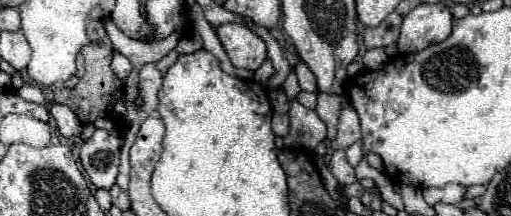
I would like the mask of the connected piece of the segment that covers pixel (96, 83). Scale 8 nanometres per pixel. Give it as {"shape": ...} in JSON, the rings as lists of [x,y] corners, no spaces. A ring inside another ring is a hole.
{"shape":[[[91,22],[87,32],[89,32],[89,38],[91,38],[91,44],[81,48],[81,54],[85,58],[85,74],[71,90],[63,90],[63,92],[57,94],[57,100],[65,102],[81,118],[83,124],[85,122],[94,122],[100,116],[107,117],[112,115],[114,104],[122,99],[125,90],[124,83],[113,74],[113,70],[109,66],[113,46],[111,46],[109,38],[105,36],[105,30],[103,30],[101,22]],[[91,98],[93,98],[93,104],[89,104]]]}

